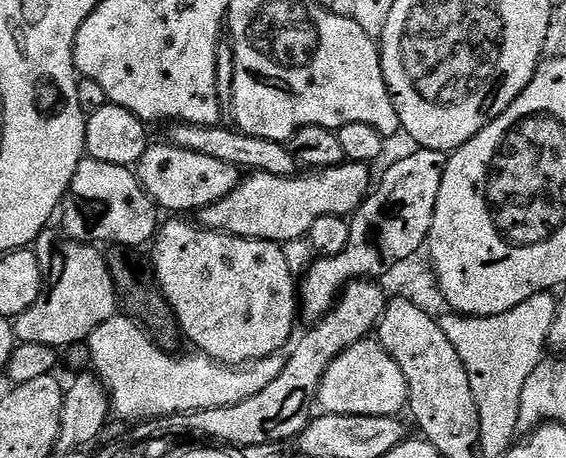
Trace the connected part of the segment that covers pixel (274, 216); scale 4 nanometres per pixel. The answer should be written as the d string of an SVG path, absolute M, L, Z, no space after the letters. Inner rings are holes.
M345 161L339 167L325 167L318 173L296 173L294 175L286 175L285 177L273 177L273 173L261 173L260 171L248 174L246 177L240 178L239 183L233 188L231 192L225 197L221 197L221 201L209 204L208 207L203 208L198 212L197 222L199 226L207 228L208 231L221 231L225 235L236 235L237 237L245 237L246 239L264 239L270 243L278 243L280 245L288 245L294 239L302 240L309 233L309 229L313 225L313 221L317 221L317 217L325 217L326 215L342 215L350 217L359 210L364 199L367 198L369 192L373 187L373 175L371 179L372 168L365 163L352 163Z

